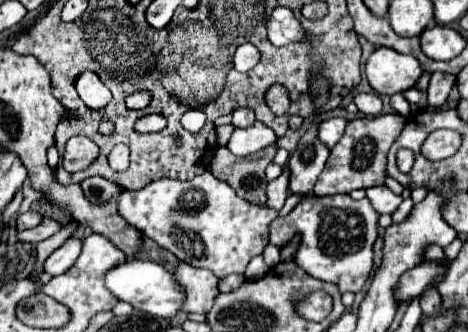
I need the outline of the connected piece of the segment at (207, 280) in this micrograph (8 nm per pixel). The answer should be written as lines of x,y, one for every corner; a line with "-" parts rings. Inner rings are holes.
187,263
179,265
175,277
185,285
185,305
183,309
189,313
207,313
211,311
217,295
219,295
219,277
215,277
207,269
197,269

